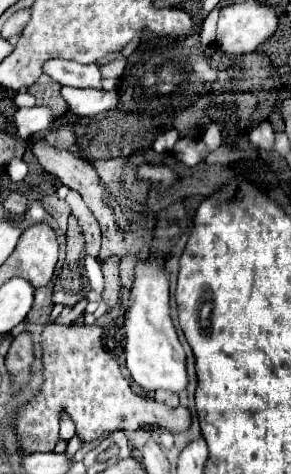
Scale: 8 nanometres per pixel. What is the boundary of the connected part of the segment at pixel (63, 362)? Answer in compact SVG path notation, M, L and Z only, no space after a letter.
M47 325L41 337L41 345L43 345L43 373L45 373L45 385L41 389L41 393L19 413L19 421L17 421L17 435L21 439L21 447L27 453L37 453L37 451L53 451L55 443L59 439L59 413L65 409L71 419L75 421L77 427L77 435L83 441L95 441L99 435L103 435L105 431L115 431L115 429L141 429L141 427L161 427L173 435L181 435L191 427L191 411L187 407L165 407L161 403L157 403L155 399L149 397L141 397L135 395L131 391L129 381L123 377L119 363L103 349L103 329L97 325Z

